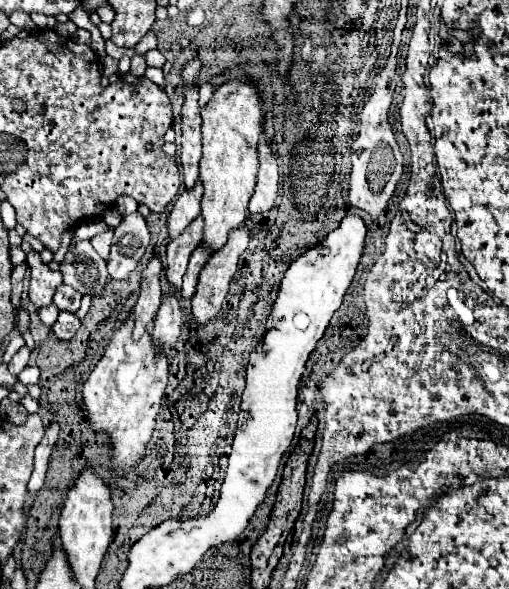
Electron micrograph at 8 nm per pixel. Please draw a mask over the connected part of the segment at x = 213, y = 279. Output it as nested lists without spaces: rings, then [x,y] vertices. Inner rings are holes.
[[[243,223],[239,229],[233,229],[229,233],[229,239],[225,243],[223,249],[215,251],[211,255],[211,259],[205,263],[205,267],[201,269],[199,273],[199,283],[197,283],[197,291],[195,295],[191,297],[191,305],[193,305],[193,315],[195,315],[195,321],[199,325],[205,325],[209,319],[213,319],[219,311],[221,311],[221,305],[223,305],[223,299],[229,291],[229,281],[231,277],[235,275],[237,271],[237,263],[239,263],[239,255],[247,249],[247,243],[249,243],[249,229],[247,225]]]

